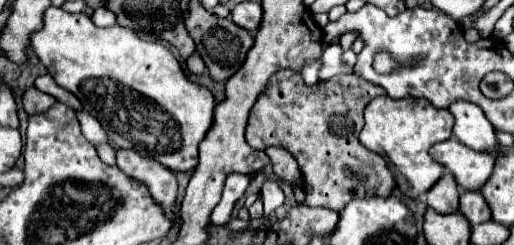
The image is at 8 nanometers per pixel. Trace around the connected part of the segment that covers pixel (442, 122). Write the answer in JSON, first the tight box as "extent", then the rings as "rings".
{"extent":[360,97,454,199],"rings":[[[378,97],[364,111],[366,125],[360,133],[360,141],[364,147],[378,155],[386,155],[396,171],[396,187],[402,195],[416,199],[426,193],[444,173],[444,167],[430,159],[428,151],[434,143],[446,141],[452,135],[454,117],[450,117],[448,109],[436,109],[426,99],[390,99]]]}

